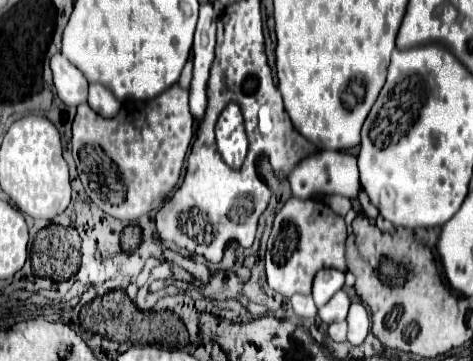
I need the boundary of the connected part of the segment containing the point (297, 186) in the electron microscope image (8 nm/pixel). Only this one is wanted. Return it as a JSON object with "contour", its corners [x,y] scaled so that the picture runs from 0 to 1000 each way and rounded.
{"contour":[[[666,418],[636,440],[624,468],[611,479],[615,529],[632,551],[653,551],[662,540],[725,540],[738,551],[759,546],[763,507],[755,474],[755,435],[725,418]]]}

